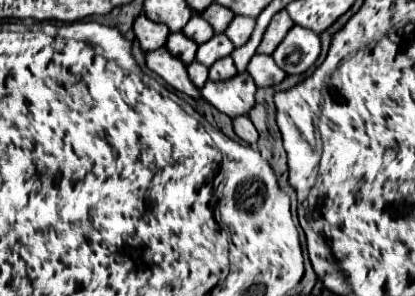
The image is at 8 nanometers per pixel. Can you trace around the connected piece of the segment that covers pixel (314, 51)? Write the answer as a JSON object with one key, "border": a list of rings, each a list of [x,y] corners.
{"border":[[[290,27],[286,39],[276,47],[274,61],[286,73],[304,73],[320,55],[320,39],[314,31],[304,27]]]}

